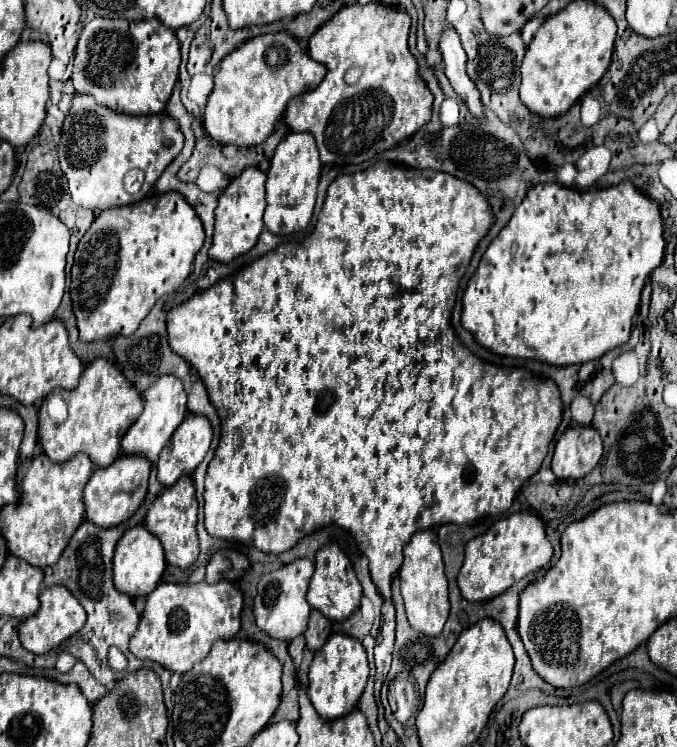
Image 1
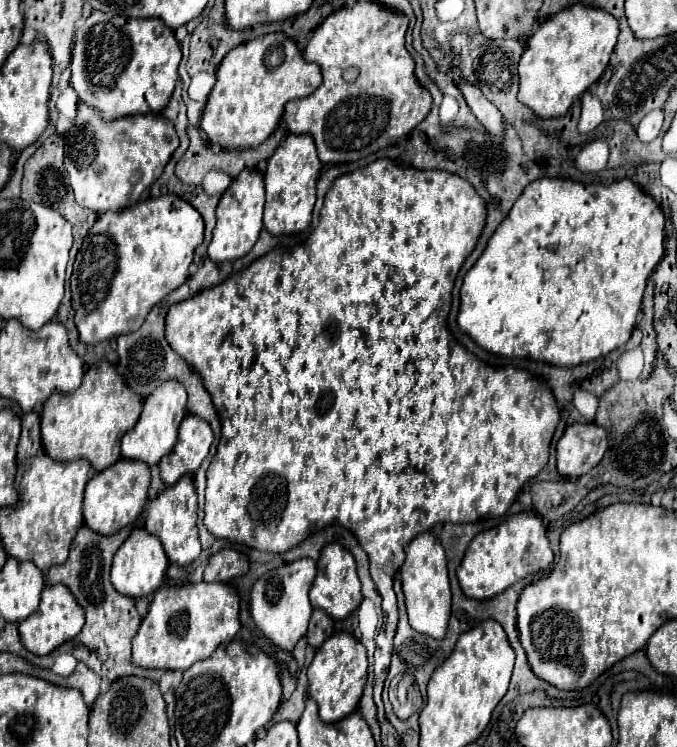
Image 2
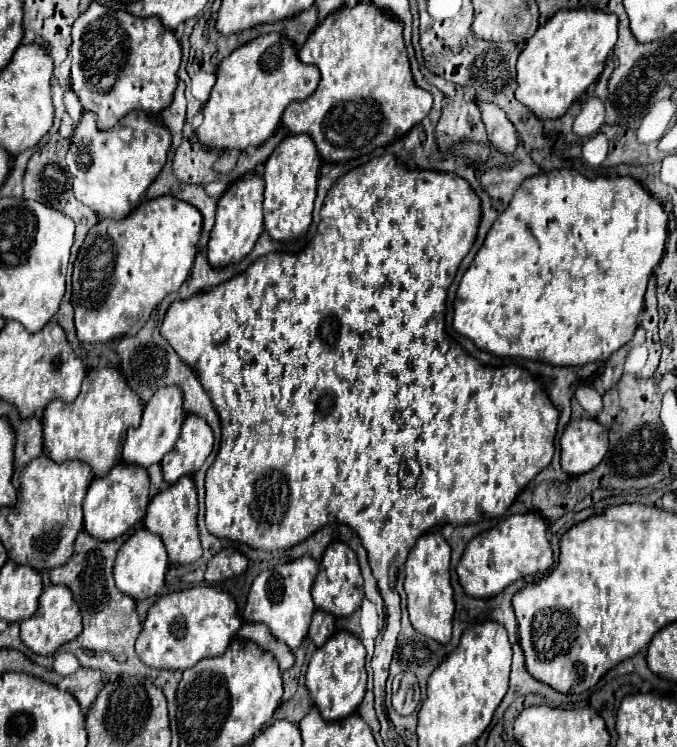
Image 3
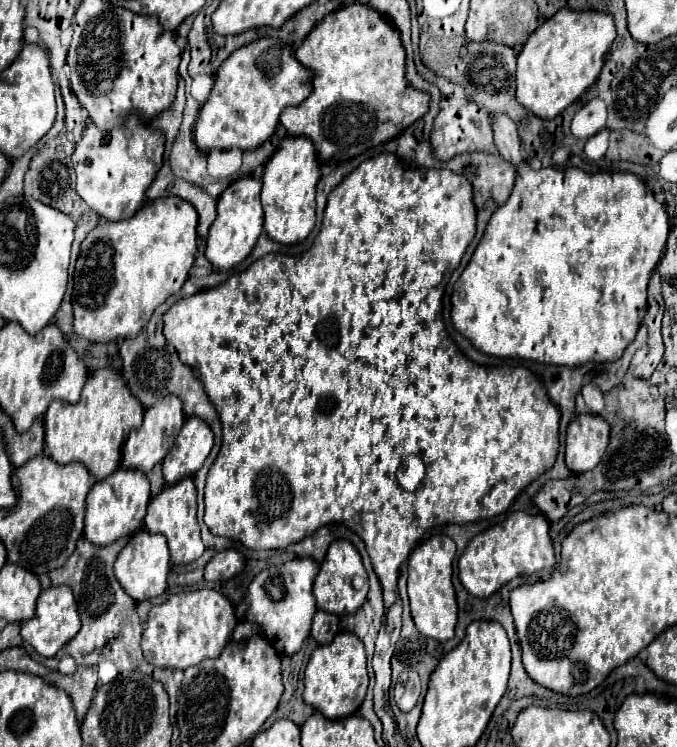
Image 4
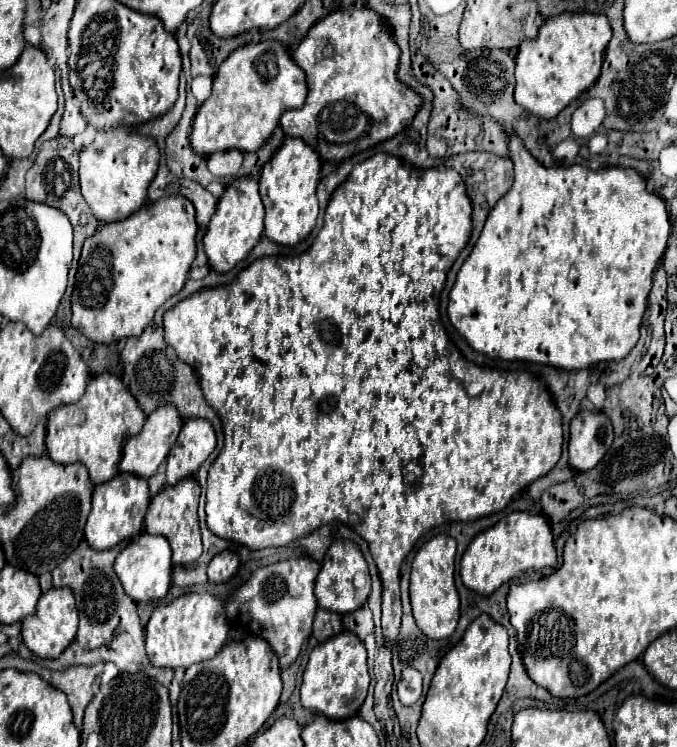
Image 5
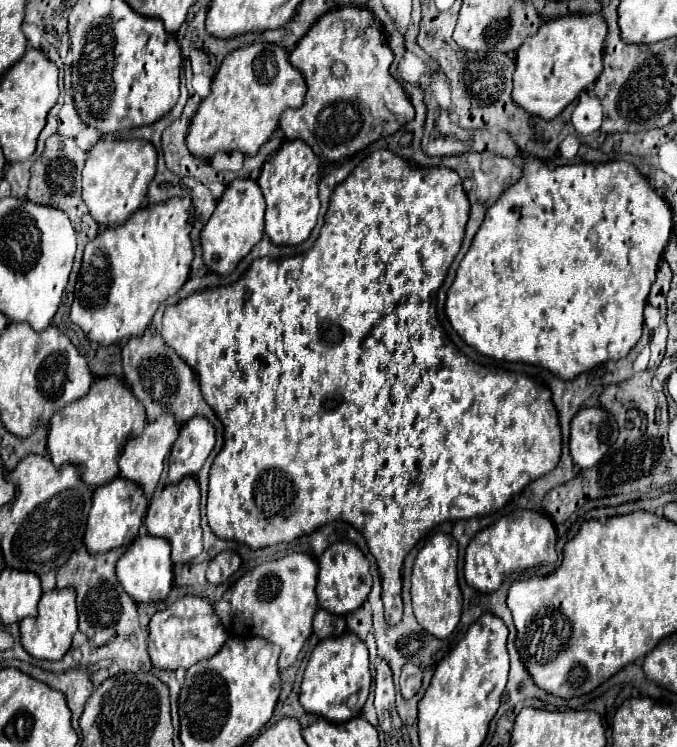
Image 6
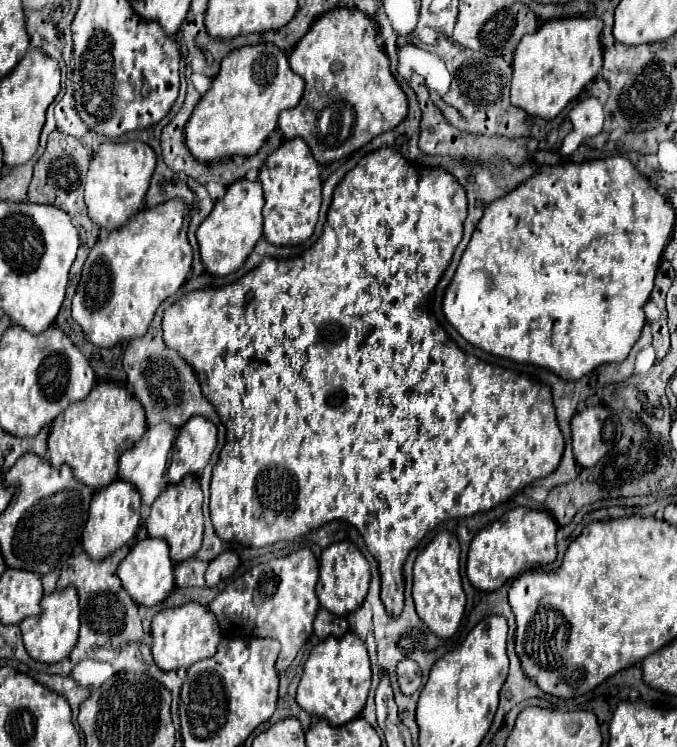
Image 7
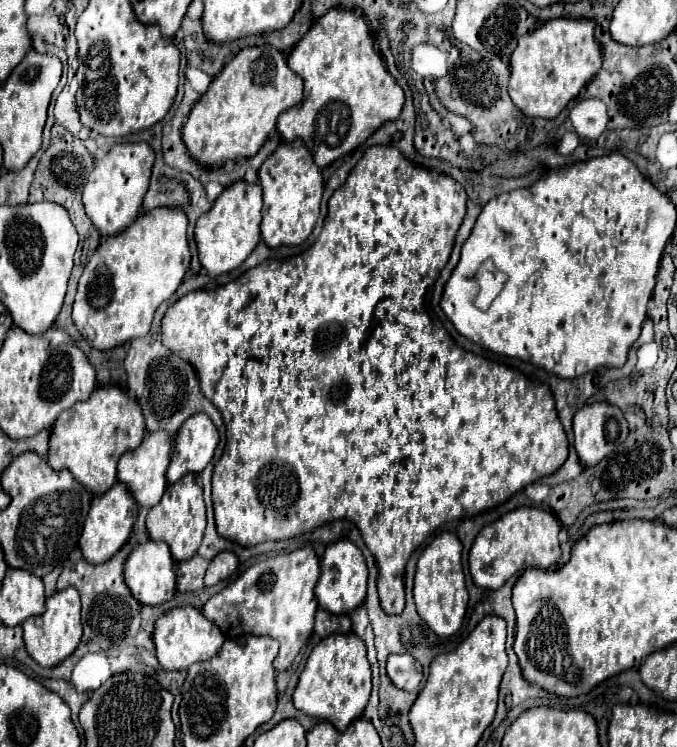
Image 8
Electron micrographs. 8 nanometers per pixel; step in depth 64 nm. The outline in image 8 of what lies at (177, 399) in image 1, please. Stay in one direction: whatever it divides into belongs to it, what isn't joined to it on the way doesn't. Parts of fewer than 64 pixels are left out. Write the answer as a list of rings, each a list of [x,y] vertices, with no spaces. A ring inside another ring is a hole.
[[[164,430],[154,432],[154,434],[146,434],[144,442],[136,450],[126,452],[120,458],[120,462],[118,462],[118,480],[128,486],[130,494],[134,496],[138,506],[152,508],[160,502],[160,498],[164,496],[164,490],[168,488],[168,482],[166,482],[168,462],[170,462],[170,436]]]

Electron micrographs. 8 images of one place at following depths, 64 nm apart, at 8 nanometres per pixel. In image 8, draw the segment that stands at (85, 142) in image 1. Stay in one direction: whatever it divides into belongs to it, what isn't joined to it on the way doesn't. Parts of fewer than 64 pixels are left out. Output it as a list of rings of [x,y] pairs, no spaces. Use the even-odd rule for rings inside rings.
[[[146,142],[116,144],[104,158],[96,160],[90,180],[84,186],[84,206],[88,218],[102,236],[116,236],[136,220],[148,190],[152,164],[154,150]]]

